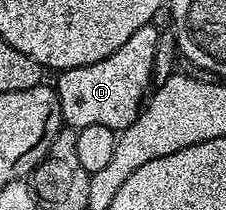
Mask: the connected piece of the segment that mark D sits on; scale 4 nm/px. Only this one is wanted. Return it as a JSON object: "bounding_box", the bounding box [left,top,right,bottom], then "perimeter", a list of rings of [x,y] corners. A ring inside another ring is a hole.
{"bounding_box":[54,24,161,132],"perimeter":[[[156,24],[143,26],[118,48],[118,52],[106,56],[106,60],[59,71],[57,78],[60,79],[54,82],[54,89],[60,97],[65,123],[77,131],[87,125],[105,125],[115,132],[130,128],[130,124],[140,117],[154,86],[152,73],[161,31]]]}

